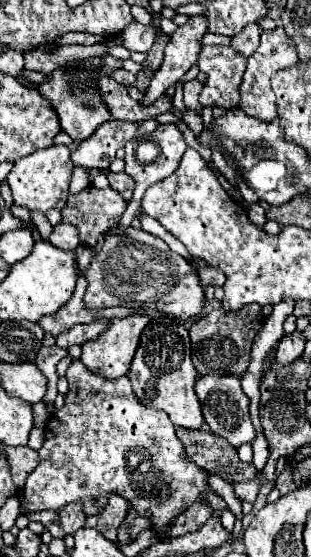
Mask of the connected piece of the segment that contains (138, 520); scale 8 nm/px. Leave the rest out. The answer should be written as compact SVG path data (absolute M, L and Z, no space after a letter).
M131 507L131 509L127 511L125 523L127 523L127 527L129 527L131 541L135 541L135 539L139 537L139 533L141 533L141 531L147 531L147 529L151 529L151 527L153 527L153 525L151 525L151 519L149 519L149 517L145 517L145 515L139 515L139 513L135 511L135 507Z

